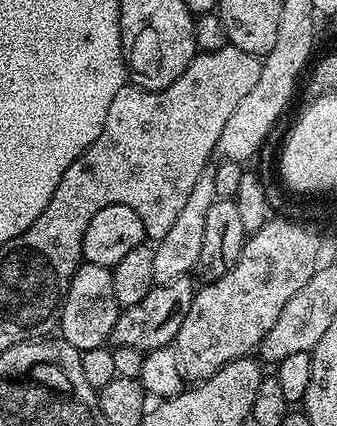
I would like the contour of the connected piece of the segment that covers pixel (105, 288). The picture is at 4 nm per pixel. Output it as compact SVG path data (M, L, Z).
M82 262L71 278L69 289L65 292L65 299L61 301L60 339L71 342L71 346L78 348L81 353L102 347L112 337L118 315L112 271L103 266Z

